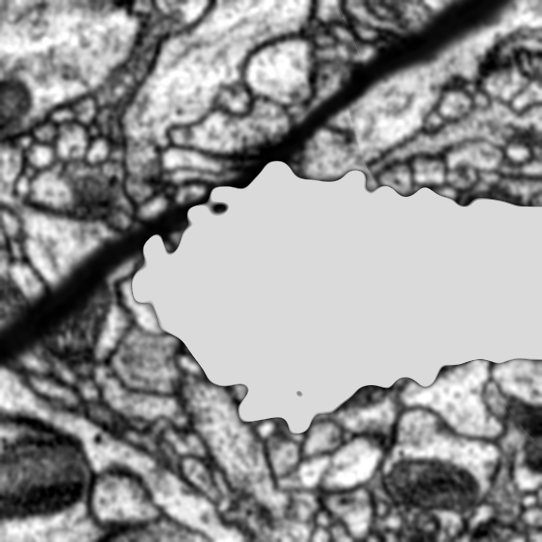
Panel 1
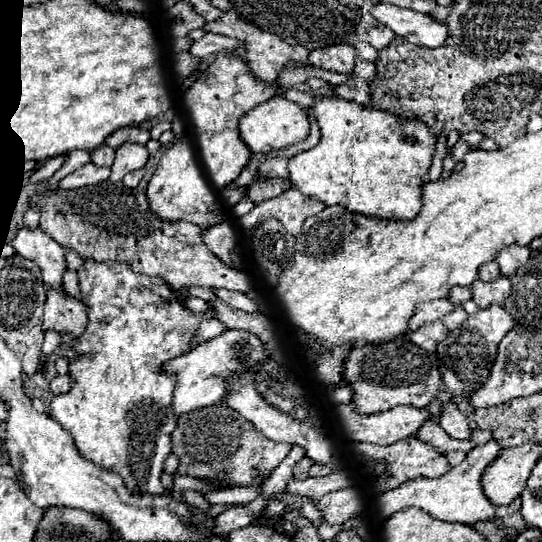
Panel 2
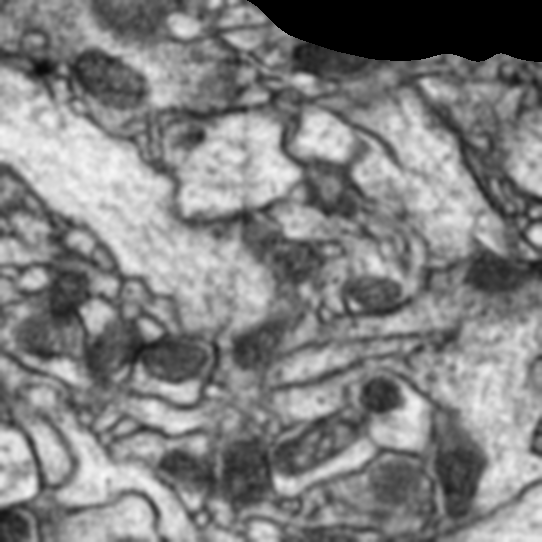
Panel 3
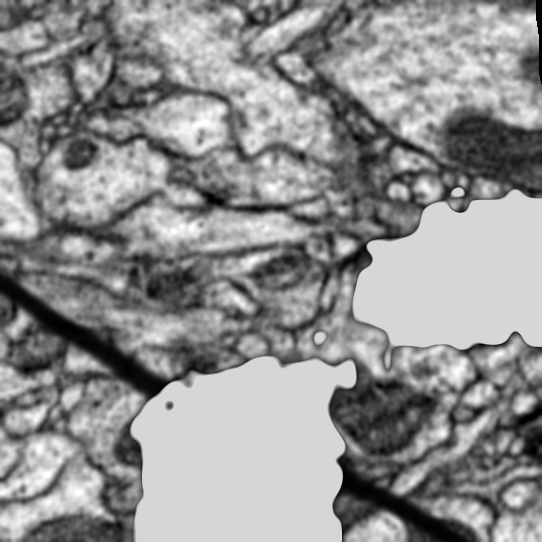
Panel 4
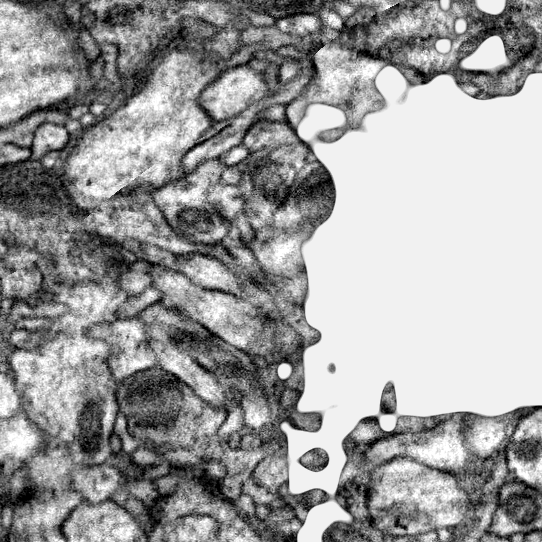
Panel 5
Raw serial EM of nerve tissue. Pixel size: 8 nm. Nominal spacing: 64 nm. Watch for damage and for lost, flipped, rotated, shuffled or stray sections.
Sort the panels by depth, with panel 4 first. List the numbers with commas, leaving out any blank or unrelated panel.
4, 1, 3, 2, 5

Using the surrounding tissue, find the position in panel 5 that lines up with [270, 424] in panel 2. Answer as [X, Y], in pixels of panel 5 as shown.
[207, 390]

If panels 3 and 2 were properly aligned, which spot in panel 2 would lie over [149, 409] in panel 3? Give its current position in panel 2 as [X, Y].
[415, 418]

